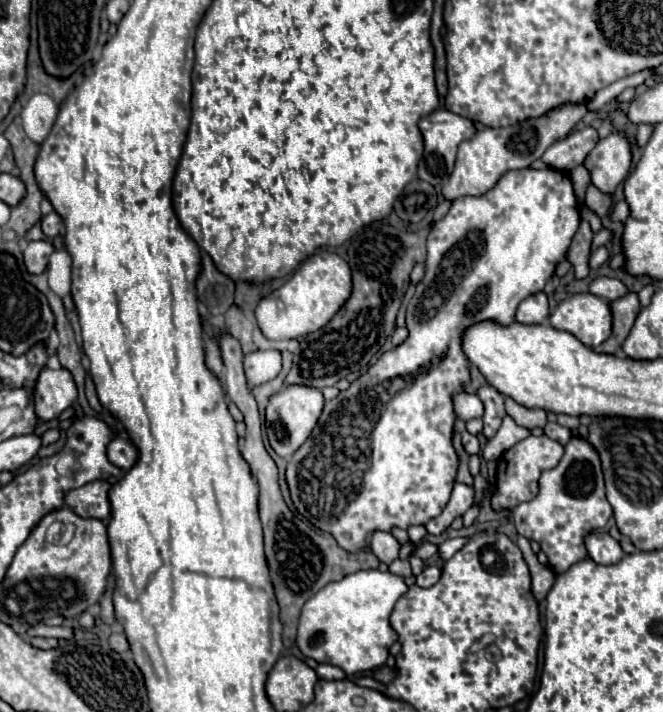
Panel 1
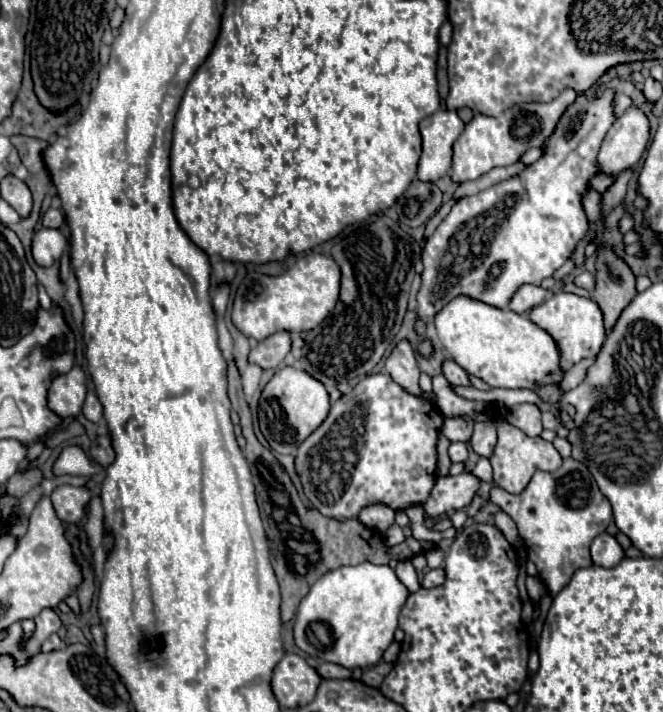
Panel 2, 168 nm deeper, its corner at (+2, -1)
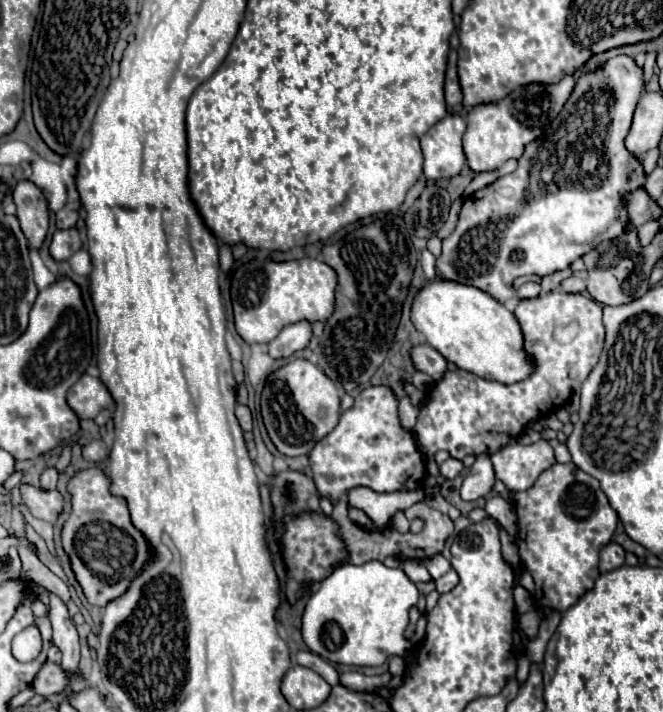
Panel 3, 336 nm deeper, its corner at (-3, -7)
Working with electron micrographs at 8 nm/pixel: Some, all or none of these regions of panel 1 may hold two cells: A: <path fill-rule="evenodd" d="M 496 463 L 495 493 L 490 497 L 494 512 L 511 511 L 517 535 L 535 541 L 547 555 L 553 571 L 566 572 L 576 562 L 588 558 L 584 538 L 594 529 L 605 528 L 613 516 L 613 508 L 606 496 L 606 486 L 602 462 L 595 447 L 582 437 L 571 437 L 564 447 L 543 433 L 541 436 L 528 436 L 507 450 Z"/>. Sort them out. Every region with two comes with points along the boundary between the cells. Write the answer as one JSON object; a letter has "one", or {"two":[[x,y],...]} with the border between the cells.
{"A":{"two":[[564,447],[558,461],[540,474],[537,494],[527,501],[522,501],[511,511]]}}

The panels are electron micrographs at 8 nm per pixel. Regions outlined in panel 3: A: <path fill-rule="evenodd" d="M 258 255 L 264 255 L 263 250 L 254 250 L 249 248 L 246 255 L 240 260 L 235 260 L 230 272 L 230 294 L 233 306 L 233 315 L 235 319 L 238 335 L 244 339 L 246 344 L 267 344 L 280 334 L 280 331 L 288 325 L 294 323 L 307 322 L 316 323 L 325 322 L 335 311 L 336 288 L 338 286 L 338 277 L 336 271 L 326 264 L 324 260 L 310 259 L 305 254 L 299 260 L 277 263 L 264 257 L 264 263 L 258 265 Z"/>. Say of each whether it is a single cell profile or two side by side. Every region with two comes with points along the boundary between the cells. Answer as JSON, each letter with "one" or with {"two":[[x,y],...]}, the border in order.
{"A":"one"}

